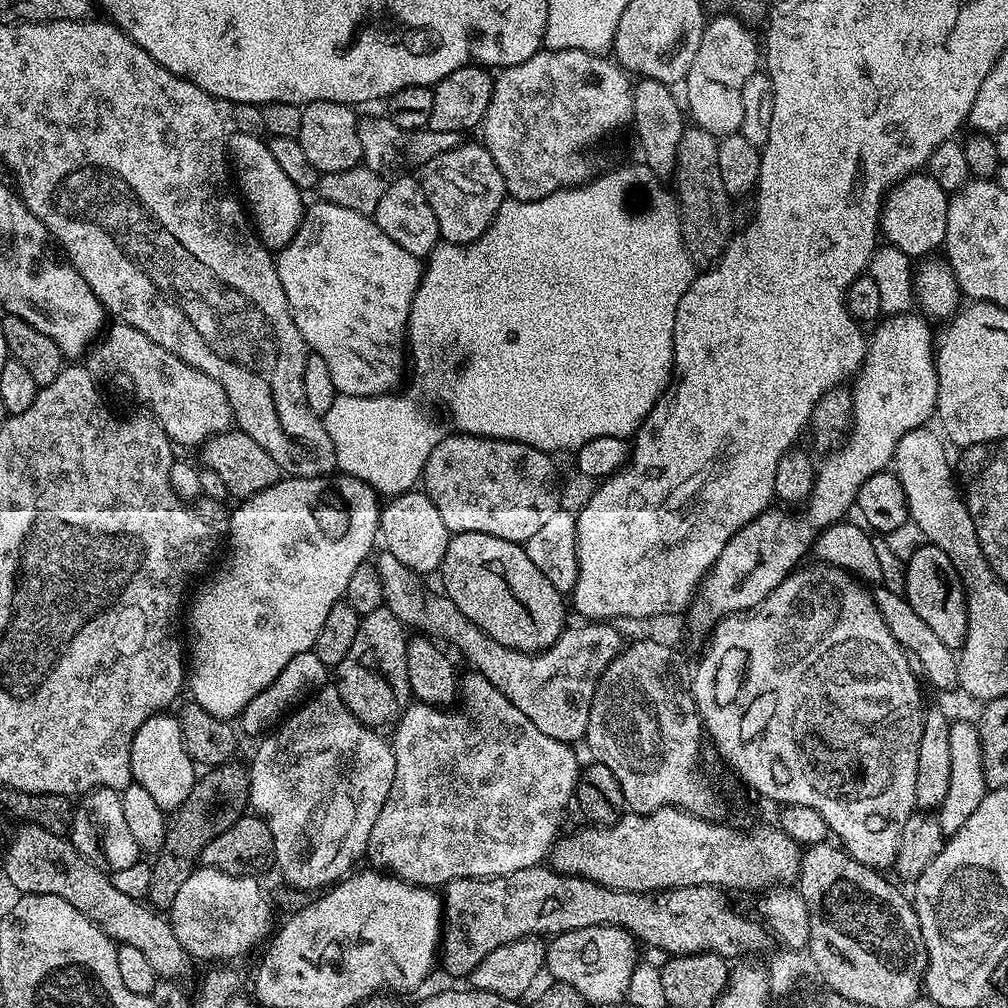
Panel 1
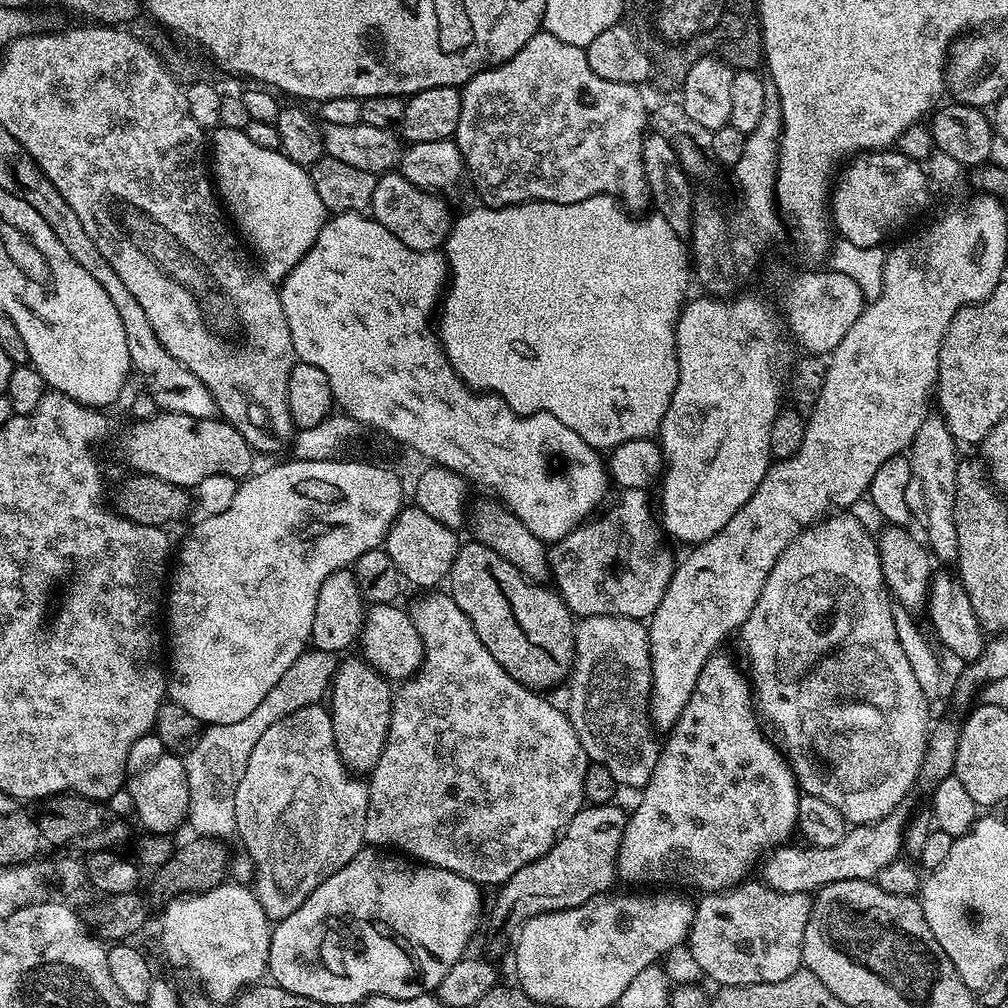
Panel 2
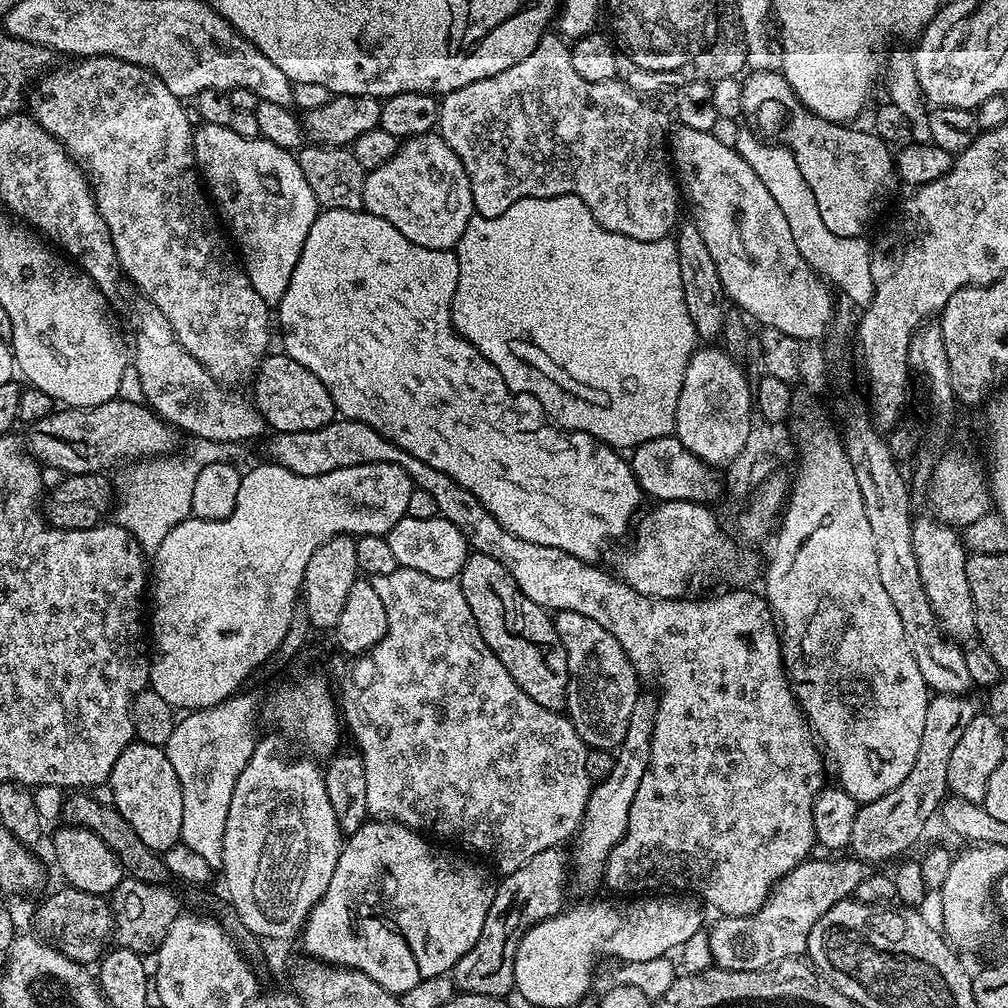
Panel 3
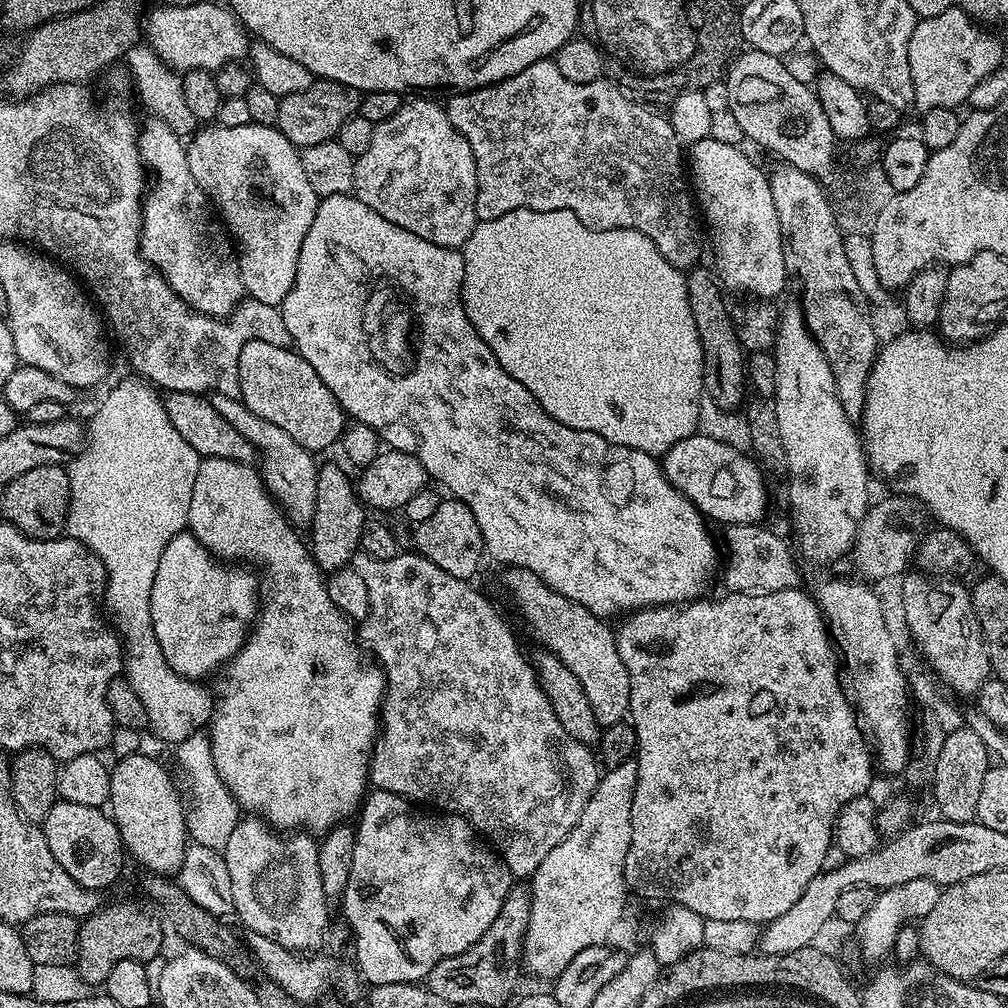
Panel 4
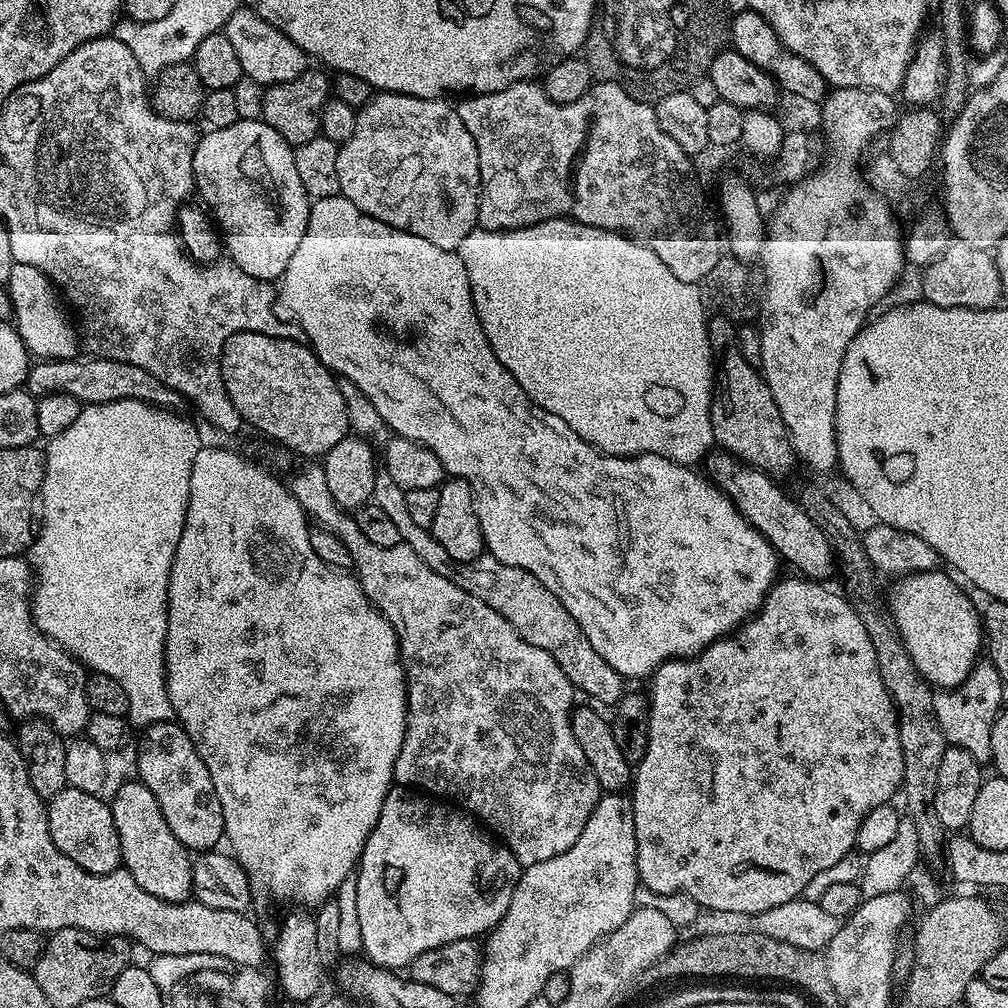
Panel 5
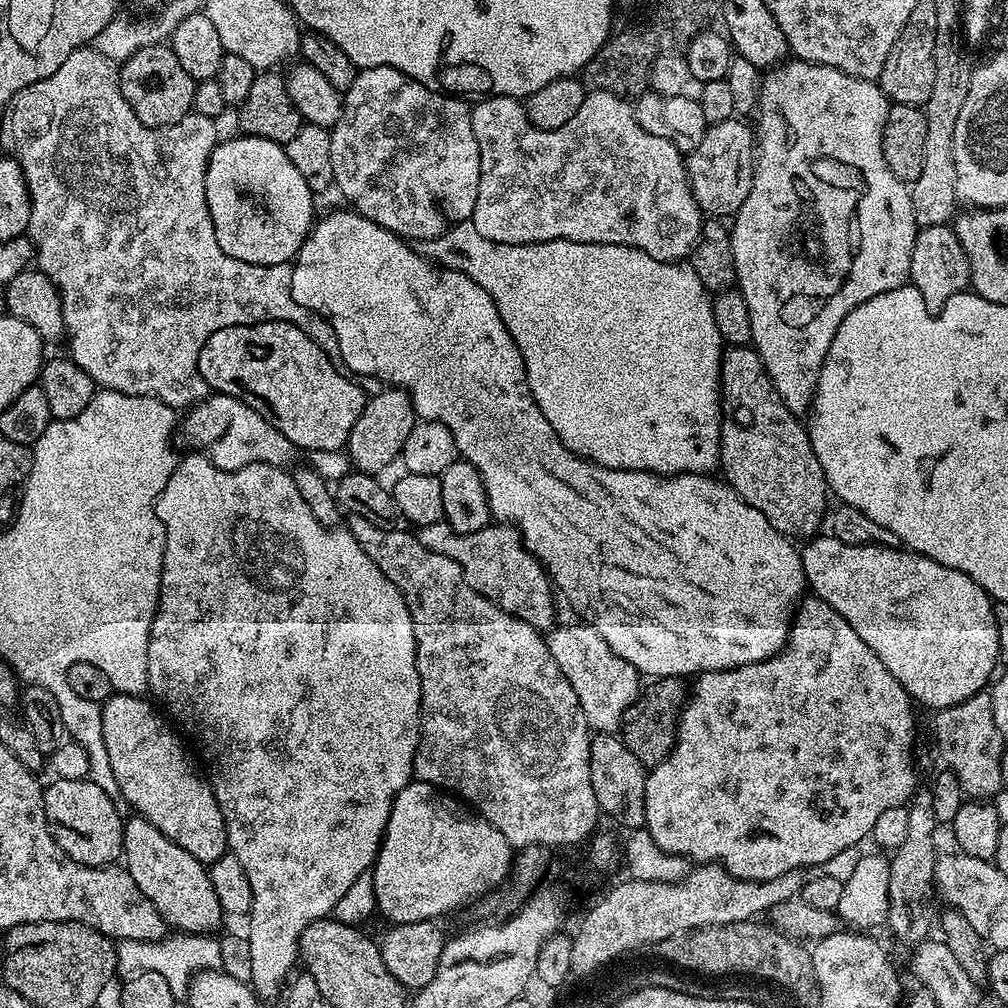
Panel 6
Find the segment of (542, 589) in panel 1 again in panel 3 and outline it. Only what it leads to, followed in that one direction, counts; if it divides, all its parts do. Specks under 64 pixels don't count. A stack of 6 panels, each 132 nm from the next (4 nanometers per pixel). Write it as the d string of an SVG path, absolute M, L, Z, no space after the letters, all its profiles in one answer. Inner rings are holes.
M481 552L469 555L460 571L458 583L462 594L466 594L466 602L470 602L470 614L474 614L474 622L486 646L494 650L510 678L514 678L514 682L518 682L520 689L530 694L538 706L560 712L568 703L570 691L568 659L562 638L558 638L556 633L556 621L548 609L530 602L530 598L518 590L518 582L510 578L506 566Z

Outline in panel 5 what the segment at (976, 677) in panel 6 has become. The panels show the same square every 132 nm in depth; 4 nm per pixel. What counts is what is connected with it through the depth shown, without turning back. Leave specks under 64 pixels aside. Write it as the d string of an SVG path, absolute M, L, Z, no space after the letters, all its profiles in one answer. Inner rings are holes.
M716 450L707 457L706 475L717 488L736 503L736 509L762 533L770 543L781 561L793 564L801 577L810 580L827 581L834 568L834 553L828 535L810 520L806 511L802 510L797 501L787 496L773 477L760 468L751 468L743 464L737 456L723 450ZM944 570L899 577L886 607L910 654L910 662L933 689L957 688L970 674L982 652L982 616L972 600Z

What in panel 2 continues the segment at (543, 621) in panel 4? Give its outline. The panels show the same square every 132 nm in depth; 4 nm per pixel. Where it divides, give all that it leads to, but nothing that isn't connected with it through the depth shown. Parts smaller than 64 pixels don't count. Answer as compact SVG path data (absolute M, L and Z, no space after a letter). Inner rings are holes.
M586 616L575 625L575 629L576 661L572 664L570 679L566 684L566 689L568 688L568 704L566 703L568 721L574 726L574 734L578 734L578 742L582 742L582 750L586 750L591 763L606 766L606 770L610 770L610 774L614 774L617 785L624 787L625 784L628 788L636 788L635 790L643 789L650 774L654 774L654 766L660 758L662 749L661 741L656 741L657 733L652 727L648 714L648 701L652 695L652 647L648 641L648 629L641 621L625 616Z

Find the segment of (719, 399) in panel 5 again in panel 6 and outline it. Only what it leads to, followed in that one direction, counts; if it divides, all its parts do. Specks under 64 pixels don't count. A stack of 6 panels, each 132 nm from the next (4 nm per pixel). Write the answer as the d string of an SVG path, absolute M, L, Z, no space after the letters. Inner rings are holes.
M733 344L723 349L720 358L720 463L719 471L723 479L758 514L766 517L766 522L789 538L804 536L811 538L825 527L826 511L829 509L830 489L822 474L818 454L810 442L801 417L782 402L778 390L762 366L762 358L755 348Z

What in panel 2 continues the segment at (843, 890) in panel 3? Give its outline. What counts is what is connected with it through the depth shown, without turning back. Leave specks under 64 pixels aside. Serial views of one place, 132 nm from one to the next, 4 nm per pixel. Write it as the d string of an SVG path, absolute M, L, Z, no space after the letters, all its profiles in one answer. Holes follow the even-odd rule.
M744 882L723 892L709 892L701 895L700 901L695 901L686 947L688 946L693 962L716 986L782 982L782 978L790 978L790 974L801 971L802 942L806 934L806 922L812 913L813 897L806 892L779 892L763 882L752 883Z

